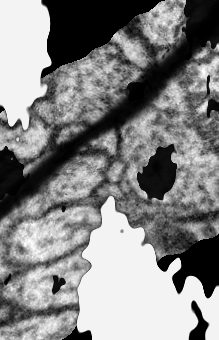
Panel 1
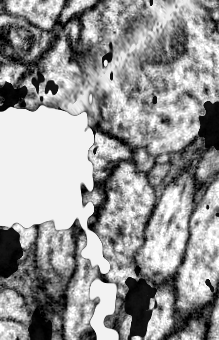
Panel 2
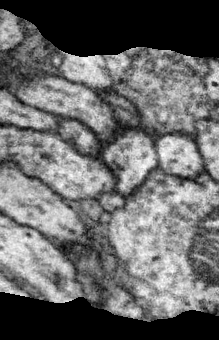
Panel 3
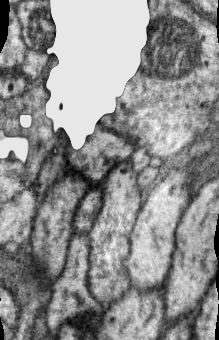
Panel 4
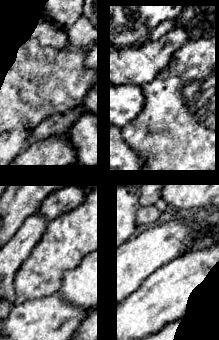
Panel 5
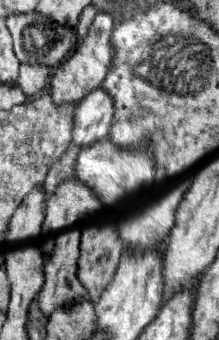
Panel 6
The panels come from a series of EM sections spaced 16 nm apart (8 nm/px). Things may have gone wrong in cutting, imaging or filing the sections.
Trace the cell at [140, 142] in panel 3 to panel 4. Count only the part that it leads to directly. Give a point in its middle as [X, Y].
[92, 149]

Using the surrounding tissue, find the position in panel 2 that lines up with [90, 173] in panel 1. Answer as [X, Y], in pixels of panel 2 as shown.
[131, 182]

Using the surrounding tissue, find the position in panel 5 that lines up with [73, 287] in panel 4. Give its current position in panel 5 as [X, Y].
[2, 269]

